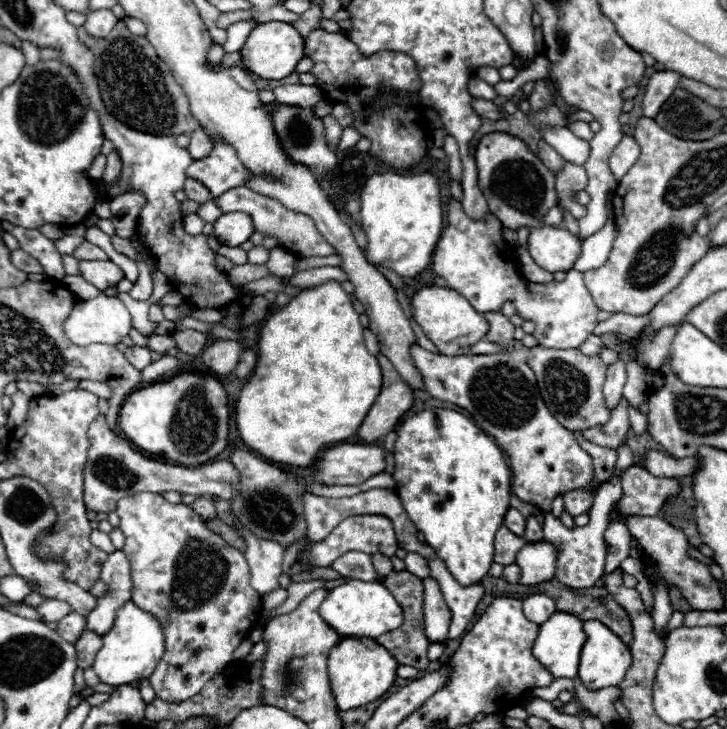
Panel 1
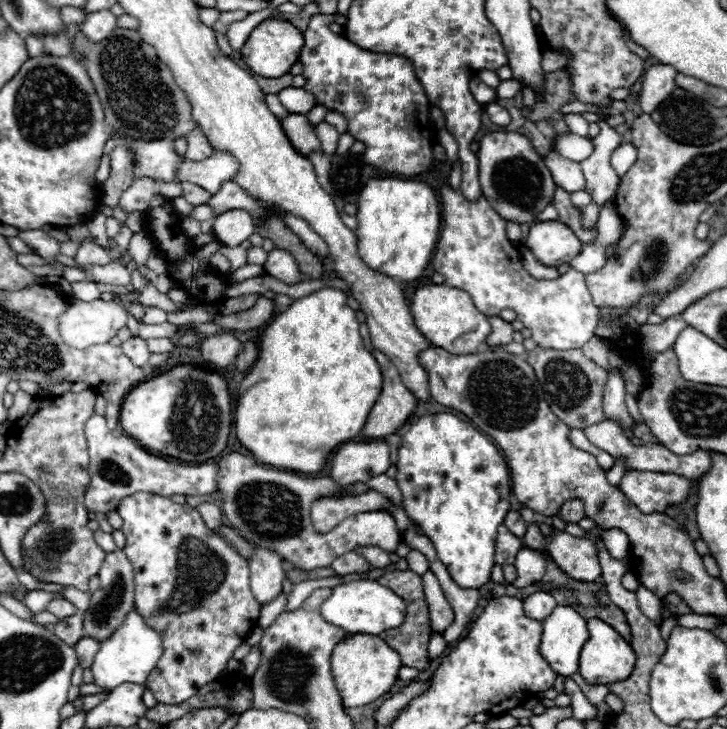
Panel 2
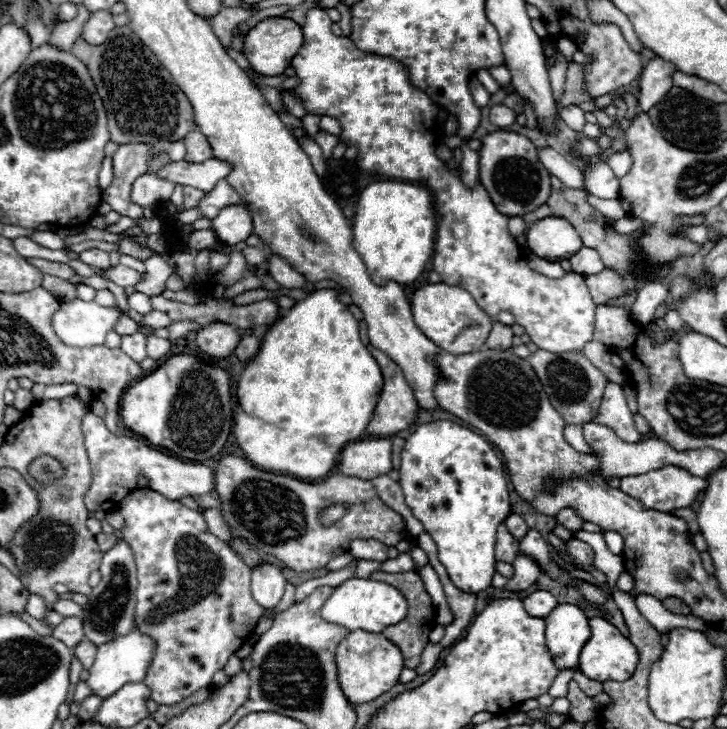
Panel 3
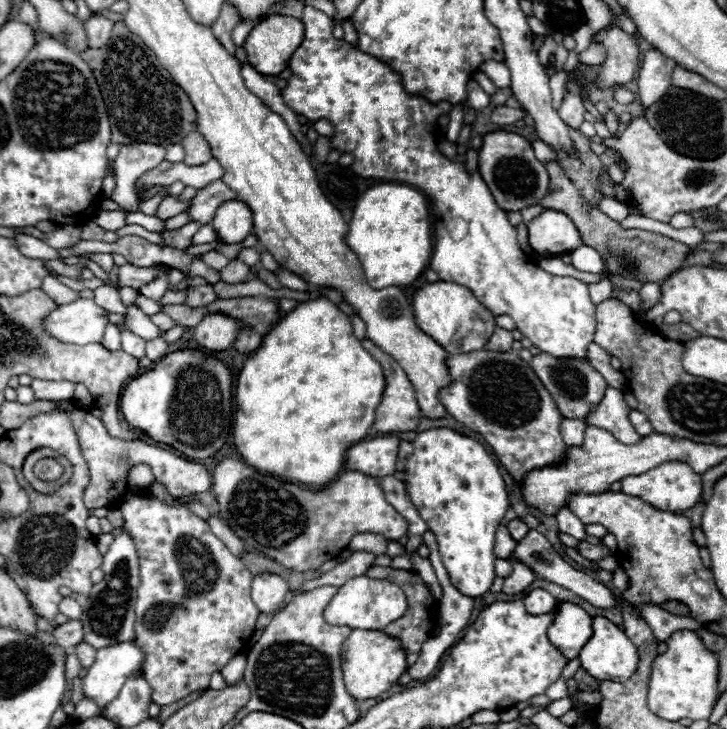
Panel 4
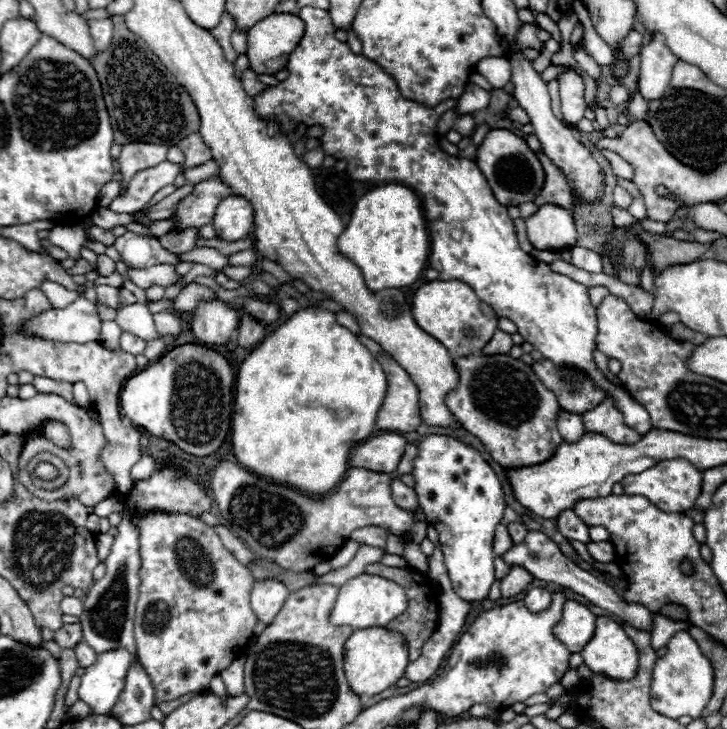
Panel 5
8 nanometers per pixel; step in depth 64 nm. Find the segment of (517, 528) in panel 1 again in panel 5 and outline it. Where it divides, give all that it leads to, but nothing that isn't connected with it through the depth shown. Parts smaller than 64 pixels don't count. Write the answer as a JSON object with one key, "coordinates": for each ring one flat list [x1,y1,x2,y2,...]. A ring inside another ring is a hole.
{"coordinates":[[512,522,512,524,508,524,508,532,510,532,512,542,520,544,524,540,524,536,528,534,528,528,524,524,520,524,520,522]]}

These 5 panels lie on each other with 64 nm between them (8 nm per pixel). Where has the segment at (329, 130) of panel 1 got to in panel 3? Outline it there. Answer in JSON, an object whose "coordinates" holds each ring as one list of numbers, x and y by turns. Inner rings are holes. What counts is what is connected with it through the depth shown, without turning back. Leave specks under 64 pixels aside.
{"coordinates":[[318,130,318,134,314,136,314,142,322,148,322,152,324,152,324,158,330,158,332,156,332,150,334,150,334,146,338,144,338,136,334,136,334,134,328,134,328,132,324,132,324,130]]}

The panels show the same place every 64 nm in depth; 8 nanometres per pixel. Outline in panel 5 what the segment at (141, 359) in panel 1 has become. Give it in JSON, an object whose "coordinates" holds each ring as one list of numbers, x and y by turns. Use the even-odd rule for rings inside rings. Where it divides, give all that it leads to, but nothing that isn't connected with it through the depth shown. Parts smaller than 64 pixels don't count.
{"coordinates":[[122,332,122,336,120,336,120,348,126,350,128,354,138,356,138,354,144,352,144,348,146,348,146,340,142,340,142,338,138,338,138,336,130,334,130,332]]}

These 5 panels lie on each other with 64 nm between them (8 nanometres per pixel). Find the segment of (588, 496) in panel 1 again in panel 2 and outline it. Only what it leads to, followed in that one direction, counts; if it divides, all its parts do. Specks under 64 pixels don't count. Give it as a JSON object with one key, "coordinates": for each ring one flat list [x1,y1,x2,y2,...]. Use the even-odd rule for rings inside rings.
{"coordinates":[[578,498,568,500,566,506,560,508,560,516,566,522,578,522,580,518,584,518,584,502,578,500]]}

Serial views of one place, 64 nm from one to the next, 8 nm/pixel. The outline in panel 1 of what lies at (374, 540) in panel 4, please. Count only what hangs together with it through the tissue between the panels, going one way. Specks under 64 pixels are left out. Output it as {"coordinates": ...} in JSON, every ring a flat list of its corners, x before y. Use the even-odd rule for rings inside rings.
{"coordinates":[[374,554,372,560,374,560,372,564,374,564,376,572,378,572,378,578,376,578,376,580,378,580,378,582,384,582,384,580,386,580,386,574,390,574,390,570,394,570,390,558,384,556,384,554]]}

